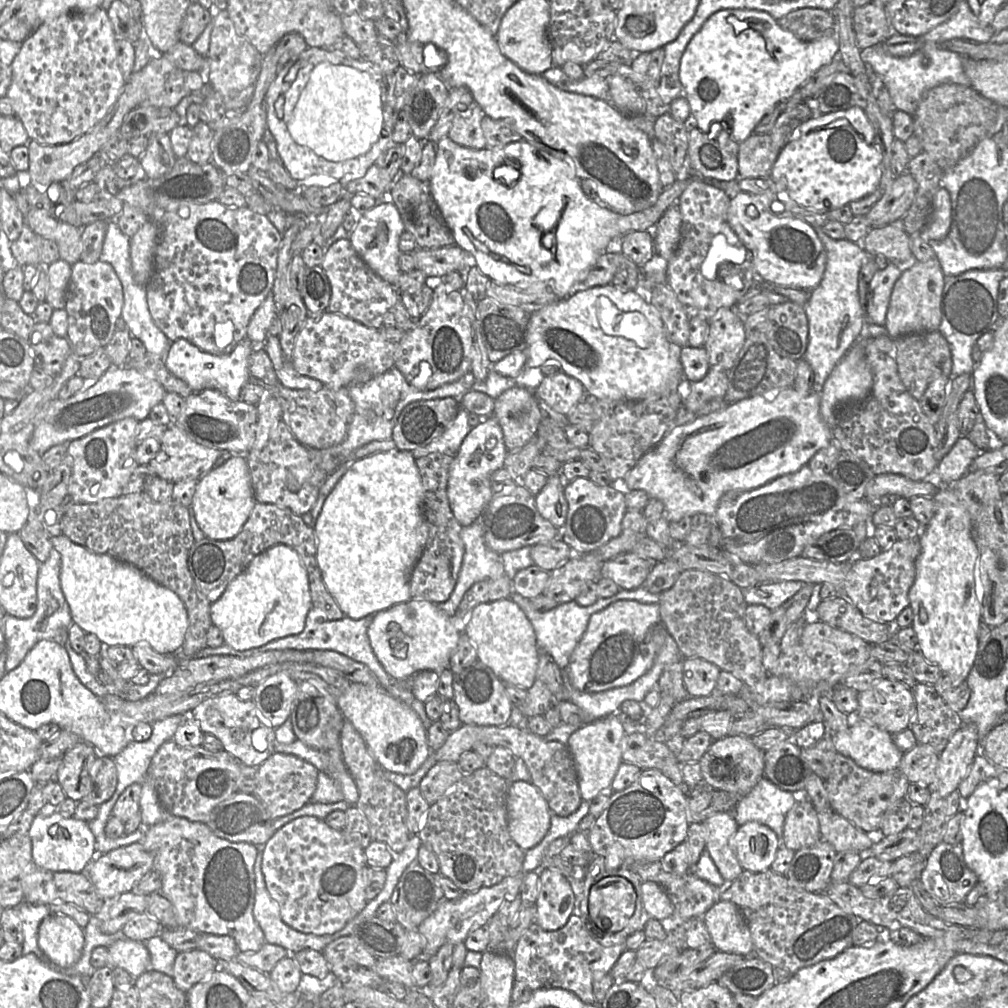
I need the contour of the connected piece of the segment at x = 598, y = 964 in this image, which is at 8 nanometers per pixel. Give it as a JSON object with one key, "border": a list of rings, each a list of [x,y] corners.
{"border":[[[577,913],[570,916],[565,926],[554,931],[546,931],[533,922],[521,935],[512,952],[515,982],[524,983],[532,991],[563,988],[576,994],[586,1004],[596,1004],[594,981],[609,974],[625,950],[625,942],[605,947],[595,941]]]}

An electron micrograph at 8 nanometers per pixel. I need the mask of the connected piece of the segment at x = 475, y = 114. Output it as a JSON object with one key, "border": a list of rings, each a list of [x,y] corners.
{"border":[[[474,101],[466,110],[455,115],[448,136],[455,143],[467,148],[486,148],[487,141],[481,127],[485,115],[481,106]]]}

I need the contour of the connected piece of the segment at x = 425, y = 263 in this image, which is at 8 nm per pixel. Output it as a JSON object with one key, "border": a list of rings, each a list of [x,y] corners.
{"border":[[[457,244],[437,249],[417,248],[414,258],[416,269],[421,270],[428,280],[438,281],[452,271],[459,271],[463,275],[464,286],[467,271],[476,264],[473,255]]]}

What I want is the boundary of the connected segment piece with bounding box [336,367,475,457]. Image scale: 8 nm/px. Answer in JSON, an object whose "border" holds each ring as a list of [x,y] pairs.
{"border":[[[394,367],[365,383],[348,386],[350,397],[355,405],[355,412],[348,426],[346,437],[341,444],[336,446],[336,451],[342,451],[341,457],[349,457],[356,449],[370,442],[391,440],[397,419],[407,405],[417,401],[443,398],[458,400],[471,391],[474,382],[474,375],[470,371],[452,383],[445,384],[435,390],[422,391],[411,386],[402,373]]]}

